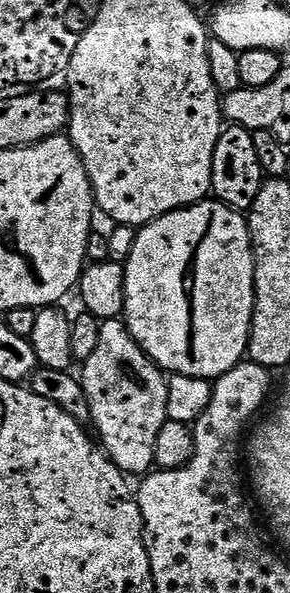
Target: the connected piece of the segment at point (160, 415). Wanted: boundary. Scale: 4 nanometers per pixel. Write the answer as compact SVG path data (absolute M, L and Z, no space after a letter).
M122 318L102 320L101 341L97 341L97 349L92 355L88 359L82 360L81 367L83 367L83 375L81 374L83 392L89 401L89 413L91 414L90 426L95 427L94 434L101 444L102 450L124 475L128 477L146 476L155 467L157 433L161 433L161 425L165 425L168 420L168 376L163 368L157 366L142 351L138 341L129 333L127 324Z

